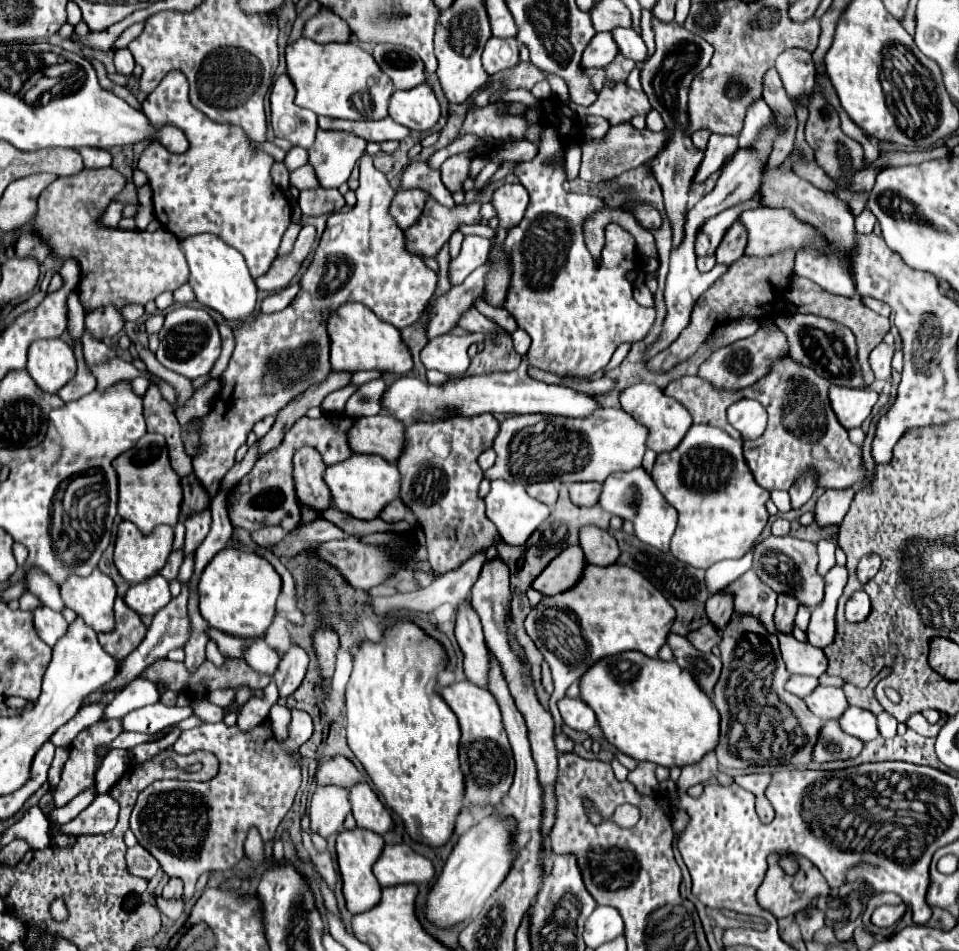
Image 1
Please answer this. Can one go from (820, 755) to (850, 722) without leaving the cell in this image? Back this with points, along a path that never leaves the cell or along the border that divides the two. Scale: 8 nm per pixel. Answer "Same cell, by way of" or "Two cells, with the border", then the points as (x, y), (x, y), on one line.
Two cells, with the border (839, 720), (840, 727), (848, 735), (853, 735), (855, 738), (863, 741), (863, 744)

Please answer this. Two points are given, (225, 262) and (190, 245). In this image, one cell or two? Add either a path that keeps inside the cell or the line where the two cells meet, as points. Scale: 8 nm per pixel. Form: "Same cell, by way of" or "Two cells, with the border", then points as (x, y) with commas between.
Same cell, by way of (198, 255)

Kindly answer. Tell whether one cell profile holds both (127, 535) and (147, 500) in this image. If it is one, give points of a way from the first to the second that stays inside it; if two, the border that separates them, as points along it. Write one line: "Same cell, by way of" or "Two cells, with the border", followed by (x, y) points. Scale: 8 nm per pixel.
Two cells, with the border (123, 520), (131, 521), (142, 533), (145, 534), (151, 533), (155, 528), (158, 528), (160, 525), (163, 524), (169, 525), (170, 527), (174, 528)

